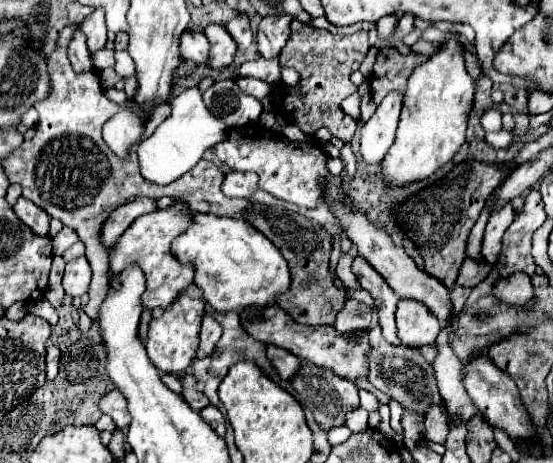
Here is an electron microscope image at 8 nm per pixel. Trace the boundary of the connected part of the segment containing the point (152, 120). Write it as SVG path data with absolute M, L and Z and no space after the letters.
M169 104L157 106L157 110L153 110L153 114L149 116L149 122L147 122L147 126L145 126L145 136L153 134L153 128L157 128L161 122L165 122L165 120L169 118L169 112L171 112Z

